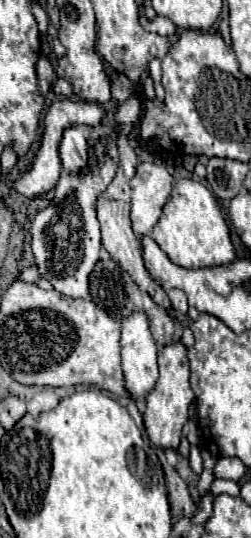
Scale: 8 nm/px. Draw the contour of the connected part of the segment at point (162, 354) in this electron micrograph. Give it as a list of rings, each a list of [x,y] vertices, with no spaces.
[[[183,342],[167,344],[159,350],[159,380],[147,394],[147,408],[143,414],[149,440],[159,448],[177,448],[181,440],[181,428],[187,422],[187,410],[193,402],[193,390],[189,386],[189,360]]]

